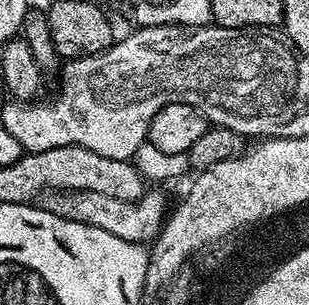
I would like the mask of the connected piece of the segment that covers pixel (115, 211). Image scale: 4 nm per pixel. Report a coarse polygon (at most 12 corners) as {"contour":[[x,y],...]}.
{"contour":[[52,190],[41,209],[122,240],[153,241],[167,215],[162,193],[132,201]]}

